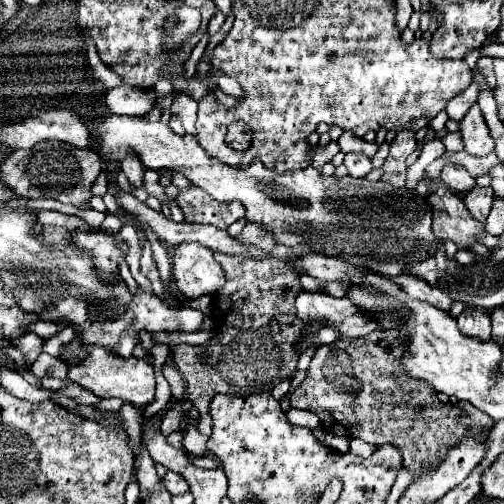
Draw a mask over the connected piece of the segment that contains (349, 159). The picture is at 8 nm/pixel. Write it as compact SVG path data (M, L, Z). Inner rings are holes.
M346 153L344 165L352 177L366 177L372 171L372 157L364 153Z

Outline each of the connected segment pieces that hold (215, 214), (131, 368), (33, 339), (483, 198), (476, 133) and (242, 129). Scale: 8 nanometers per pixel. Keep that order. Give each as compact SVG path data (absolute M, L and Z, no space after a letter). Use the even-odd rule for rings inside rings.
M190 185L186 189L180 189L176 195L176 203L184 213L186 221L194 223L212 223L218 229L228 229L234 221L244 217L244 207L236 201L232 203L218 203L200 187Z
M86 345L84 349L86 349L86 357L68 365L70 381L78 383L80 387L92 391L94 395L98 395L102 399L118 397L124 403L130 403L136 407L144 407L154 401L154 387L156 387L154 367L146 359L138 359L134 355L120 357L104 347L98 347L98 345Z
M26 333L24 337L20 337L20 339L12 341L12 343L14 343L14 347L18 347L24 353L26 363L32 365L36 361L36 357L42 353L42 343L44 341L36 333Z
M474 187L472 191L468 191L464 195L464 205L466 209L472 213L472 217L476 217L478 221L486 221L488 217L488 209L492 207L494 195L490 187Z
M472 105L470 111L464 115L464 119L460 121L460 135L462 135L464 151L470 155L486 157L488 153L494 151L494 141L476 105Z
M238 121L238 123L232 123L232 125L228 127L226 141L228 141L234 149L238 149L238 151L248 149L248 147L250 147L250 139L252 139L252 133L250 133L250 129L248 129L246 123Z

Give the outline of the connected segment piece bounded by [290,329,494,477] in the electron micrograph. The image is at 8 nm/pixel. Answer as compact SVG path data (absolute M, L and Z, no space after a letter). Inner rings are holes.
M394 329L394 331L372 331L364 337L342 335L330 345L320 345L314 351L306 379L290 397L290 407L314 411L328 433L342 435L342 437L358 437L374 445L382 445L382 443L396 445L398 449L406 453L404 465L412 469L414 475L418 477L418 473L422 473L424 467L444 457L444 451L448 449L448 445L452 445L454 441L460 441L468 425L474 429L486 429L486 427L492 427L494 421L492 417L488 417L486 413L480 413L480 409L476 409L474 405L468 405L466 401L458 401L458 405L442 403L430 385L426 385L424 381L412 381L410 377L406 377L396 363L396 357L400 357L402 353L400 341L404 341L404 337L400 337L400 331Z

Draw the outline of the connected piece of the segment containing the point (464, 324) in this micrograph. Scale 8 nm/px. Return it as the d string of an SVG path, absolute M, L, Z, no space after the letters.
M466 307L458 315L458 329L460 329L460 333L464 333L468 337L488 341L490 339L490 313L484 309Z

